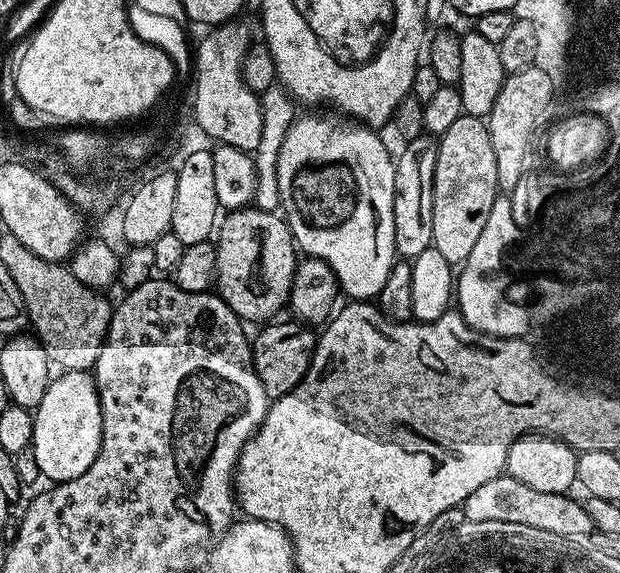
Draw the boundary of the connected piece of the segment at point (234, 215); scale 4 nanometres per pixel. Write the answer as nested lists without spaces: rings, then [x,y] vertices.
[[[249,206],[246,208],[237,208],[229,211],[228,216],[219,221],[218,231],[214,236],[214,243],[216,246],[216,283],[214,285],[215,291],[224,299],[226,306],[230,306],[230,310],[234,310],[234,314],[239,316],[241,321],[249,322],[248,320],[264,320],[260,322],[268,322],[276,316],[280,311],[285,311],[288,303],[288,295],[292,289],[292,283],[294,282],[294,274],[296,273],[296,266],[298,263],[298,249],[295,240],[292,239],[292,232],[288,228],[288,223],[284,221],[283,215],[276,212],[267,212],[261,208],[255,206]]]

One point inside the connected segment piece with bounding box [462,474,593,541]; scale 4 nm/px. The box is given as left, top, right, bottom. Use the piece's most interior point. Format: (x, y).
(503, 499)

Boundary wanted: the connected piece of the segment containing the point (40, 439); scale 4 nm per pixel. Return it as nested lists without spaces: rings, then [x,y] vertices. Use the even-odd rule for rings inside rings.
[[[88,372],[59,373],[60,377],[49,383],[42,402],[34,410],[34,438],[30,456],[40,471],[41,477],[48,482],[73,480],[98,458],[102,446],[102,406],[96,393],[95,379]]]

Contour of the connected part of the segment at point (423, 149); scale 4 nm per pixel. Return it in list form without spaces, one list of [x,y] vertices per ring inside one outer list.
[[[425,134],[417,140],[409,140],[403,145],[404,153],[395,157],[394,174],[394,242],[401,257],[415,258],[432,247],[432,223],[434,222],[434,202],[432,187],[436,173],[437,141]]]

